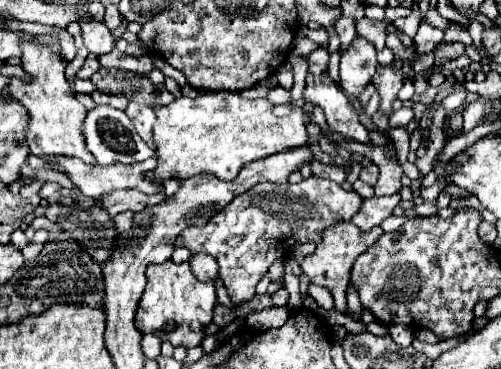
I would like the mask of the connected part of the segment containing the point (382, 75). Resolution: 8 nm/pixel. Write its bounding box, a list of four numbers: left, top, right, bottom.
[372,67,402,113]

